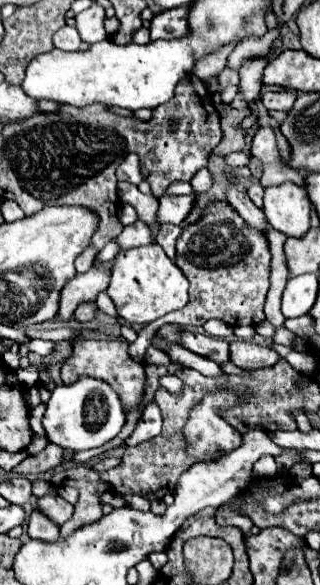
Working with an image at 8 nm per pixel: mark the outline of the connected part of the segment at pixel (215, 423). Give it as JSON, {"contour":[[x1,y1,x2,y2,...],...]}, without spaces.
{"contour":[[217,390,213,394,207,394,203,398,203,402,199,406,195,406,191,410,191,416,183,428,183,434,185,434,185,440,189,442,189,454,193,456,199,456,203,458,205,462,211,460,211,454,215,454,217,450,223,450,223,452,233,452,235,448,241,446,241,434,237,430,233,430,221,416,219,416,219,410,225,410,225,408,231,408,239,402,241,398,235,396,231,390]]}

